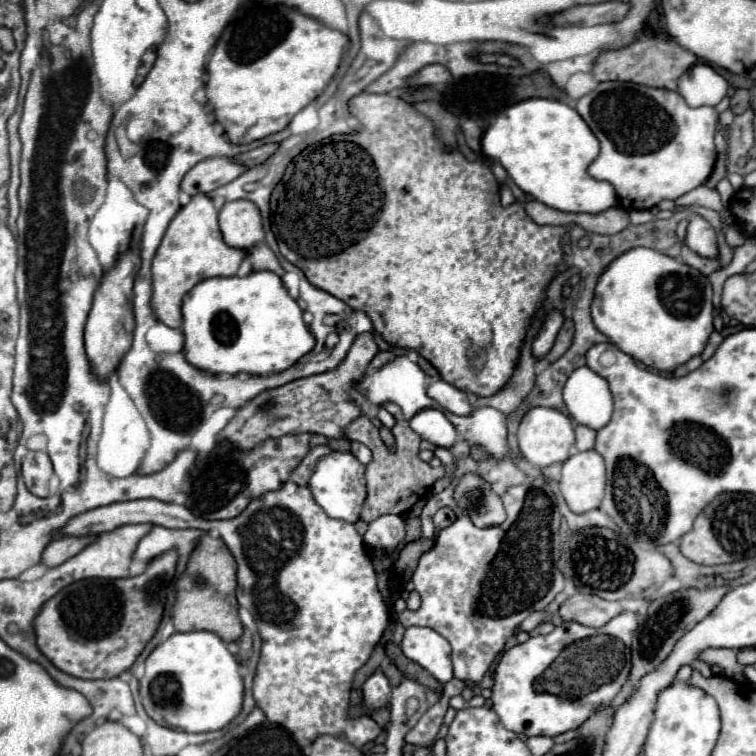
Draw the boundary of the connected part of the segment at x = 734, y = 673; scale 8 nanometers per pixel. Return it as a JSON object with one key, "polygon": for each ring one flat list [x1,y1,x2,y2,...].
{"polygon":[[710,647,710,649,700,651,698,659,708,663,708,665,722,667,726,677,732,677,732,679,740,677,740,665,736,661,736,651,734,649,714,649,714,647]]}

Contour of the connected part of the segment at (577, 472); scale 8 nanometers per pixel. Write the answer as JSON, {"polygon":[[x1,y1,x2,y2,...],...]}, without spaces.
{"polygon":[[594,449,576,453,562,463,560,491,574,513,600,507,606,487,604,459]]}

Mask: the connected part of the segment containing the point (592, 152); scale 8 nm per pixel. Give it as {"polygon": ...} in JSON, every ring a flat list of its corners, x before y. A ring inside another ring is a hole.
{"polygon":[[526,99,506,107,482,137,482,153,498,161,524,193,548,207,574,213,600,213,618,203,612,185,592,179,586,171,598,151,600,143,584,119,554,99]]}

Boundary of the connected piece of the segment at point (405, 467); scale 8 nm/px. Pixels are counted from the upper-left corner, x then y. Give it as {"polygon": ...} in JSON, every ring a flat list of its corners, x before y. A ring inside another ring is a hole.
{"polygon":[[364,415,350,423,350,427,346,429,346,437,352,439,352,441,364,443,372,451,372,461,366,465,366,493,368,495,366,495,362,515,360,515,360,519,364,519,366,523,370,523,376,517,386,515,386,513,404,513,404,511,408,511,422,495,426,495,430,491,434,481,444,477,442,469,432,469,416,453,414,453,414,459,410,459,410,457,400,459,398,455,390,453,388,447,382,443,380,435,378,435,378,429]]}

